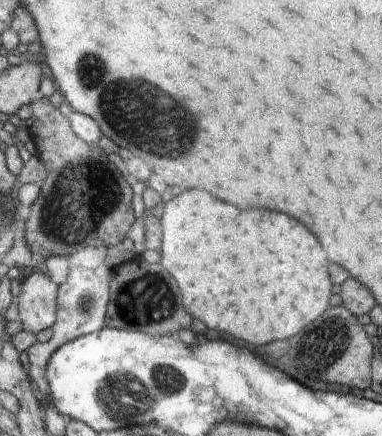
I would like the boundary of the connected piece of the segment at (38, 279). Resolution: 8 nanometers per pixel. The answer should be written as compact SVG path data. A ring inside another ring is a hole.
M39 270L22 283L18 306L24 329L37 334L56 325L59 316L58 289L59 285L52 281L49 273Z

